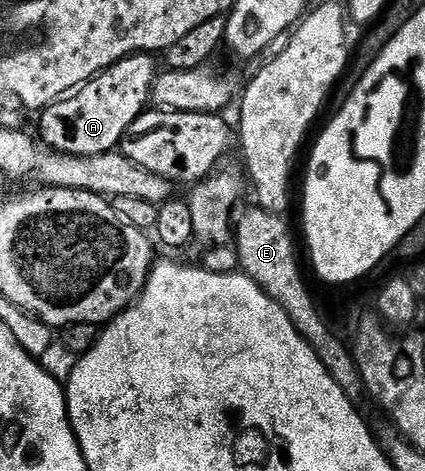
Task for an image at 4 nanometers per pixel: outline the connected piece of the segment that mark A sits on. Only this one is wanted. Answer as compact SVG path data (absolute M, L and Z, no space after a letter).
M150 53L130 55L95 75L73 93L41 108L37 131L41 142L65 155L99 155L115 150L128 125L147 110L156 74L154 59Z

